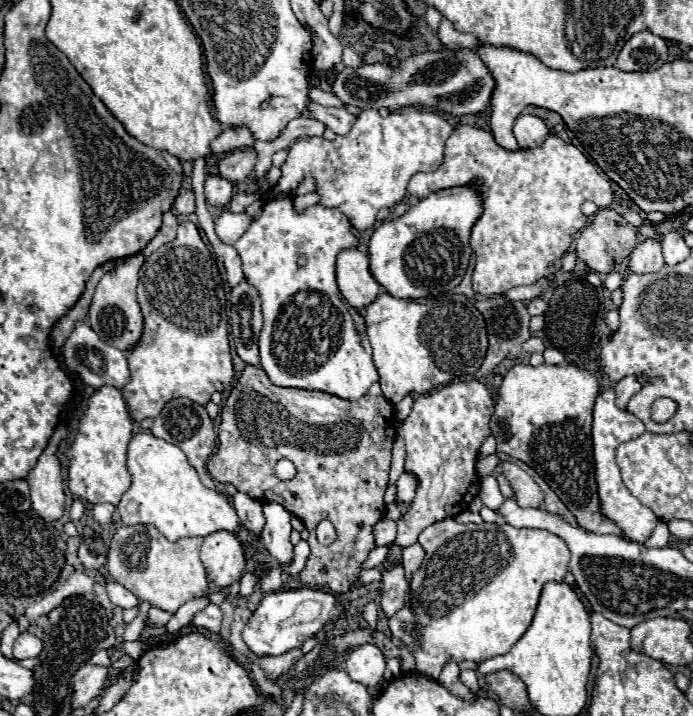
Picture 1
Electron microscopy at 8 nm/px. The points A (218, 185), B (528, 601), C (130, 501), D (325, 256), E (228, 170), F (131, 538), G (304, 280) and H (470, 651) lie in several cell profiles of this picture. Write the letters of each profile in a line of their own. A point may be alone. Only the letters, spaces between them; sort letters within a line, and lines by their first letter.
A
B H
C
D G
E
F

